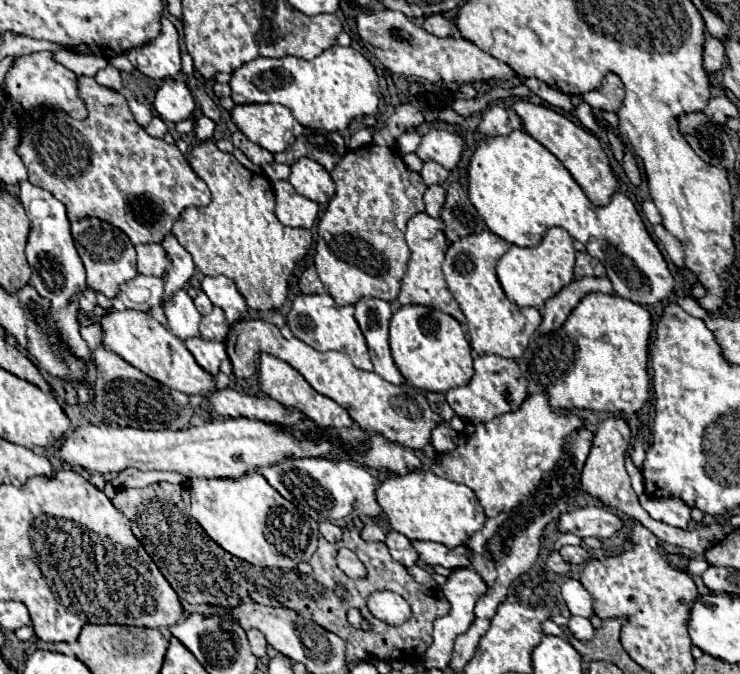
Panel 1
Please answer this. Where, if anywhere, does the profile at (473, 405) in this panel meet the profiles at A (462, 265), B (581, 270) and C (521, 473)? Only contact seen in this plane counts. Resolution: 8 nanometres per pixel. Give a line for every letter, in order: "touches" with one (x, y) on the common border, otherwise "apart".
A: touches (496, 356)
B: apart
C: touches (503, 413)

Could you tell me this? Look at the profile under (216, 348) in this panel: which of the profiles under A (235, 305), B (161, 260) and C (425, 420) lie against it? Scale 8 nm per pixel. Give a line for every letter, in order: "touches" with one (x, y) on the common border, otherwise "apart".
A: apart
B: apart
C: touches (225, 350)

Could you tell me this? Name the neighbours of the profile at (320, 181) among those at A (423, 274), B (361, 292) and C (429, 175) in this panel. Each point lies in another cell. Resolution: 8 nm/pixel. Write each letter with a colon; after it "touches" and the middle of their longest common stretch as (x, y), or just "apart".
A: apart
B: touches (335, 188)
C: apart

